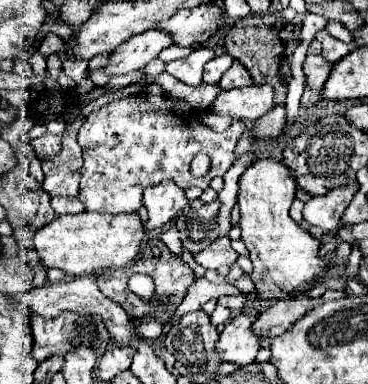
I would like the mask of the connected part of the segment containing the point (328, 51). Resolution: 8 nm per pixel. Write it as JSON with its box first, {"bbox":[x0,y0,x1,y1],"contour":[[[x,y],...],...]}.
{"bbox":[316,30,350,64],"contour":[[[320,30],[316,32],[316,40],[322,44],[322,56],[334,64],[338,62],[340,58],[344,58],[346,54],[350,54],[350,44],[344,44],[342,40],[334,38],[328,30]]]}

